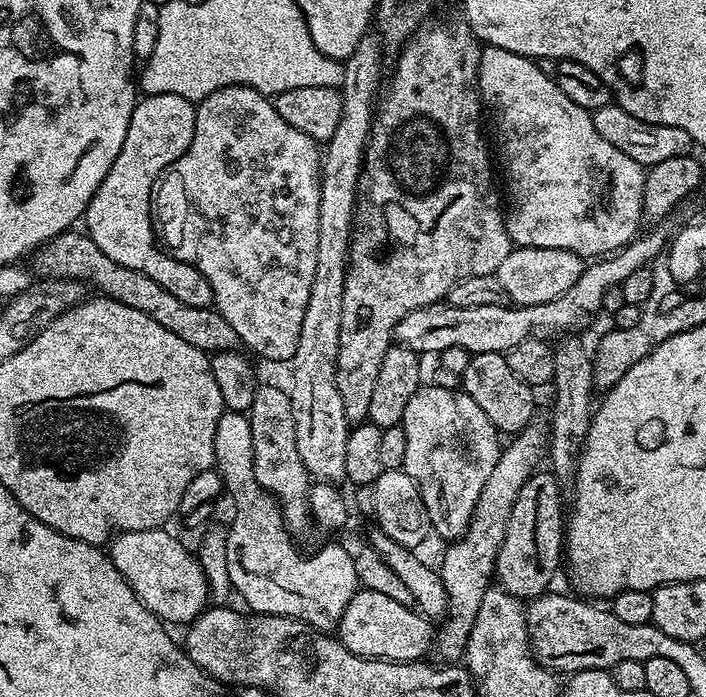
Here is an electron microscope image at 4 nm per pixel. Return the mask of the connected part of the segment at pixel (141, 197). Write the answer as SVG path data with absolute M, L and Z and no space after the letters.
M154 94L145 95L137 99L136 108L130 118L130 126L126 130L126 142L122 142L122 150L118 150L118 158L114 158L114 166L102 178L102 186L92 195L92 201L88 204L88 211L84 213L82 220L86 225L88 236L98 242L98 250L114 258L114 262L122 266L130 266L130 270L142 270L158 286L170 290L174 298L186 302L186 306L198 306L206 308L212 304L212 291L210 282L202 278L202 274L194 266L184 264L175 256L162 250L158 243L157 233L154 231L154 189L160 175L168 169L190 146L194 138L194 122L196 121L196 104L193 101L182 98L178 94Z

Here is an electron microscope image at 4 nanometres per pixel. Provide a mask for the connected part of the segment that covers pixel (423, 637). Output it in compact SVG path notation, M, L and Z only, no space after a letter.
M361 587L350 598L350 606L340 619L338 639L340 643L359 656L367 656L369 660L399 660L401 662L420 662L434 644L434 628L431 628L429 617L413 610L402 602L394 602L394 598L386 598L386 594L378 594L378 590Z

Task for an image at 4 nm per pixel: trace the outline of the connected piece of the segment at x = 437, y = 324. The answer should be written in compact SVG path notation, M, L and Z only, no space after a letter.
M665 218L652 226L648 233L645 231L643 234L637 235L635 240L631 240L624 245L619 252L611 253L603 258L593 259L585 267L582 278L578 278L578 282L574 282L574 286L570 286L570 290L566 290L566 294L562 294L556 300L519 306L509 306L507 303L498 306L454 306L447 302L422 306L418 310L410 310L410 314L406 314L406 318L402 318L402 322L398 322L394 333L395 339L398 341L399 347L409 348L418 354L425 354L424 352L438 354L442 350L450 350L450 346L462 346L467 352L473 354L477 352L503 352L506 354L514 346L518 346L518 342L526 342L527 340L551 341L552 336L557 335L556 337L559 337L561 334L575 333L572 332L575 328L582 327L595 312L599 313L601 311L602 298L611 287L620 286L620 283L629 274L634 274L634 270L651 265L659 257L656 255L660 251L663 253L669 247L674 236L672 222L671 219Z

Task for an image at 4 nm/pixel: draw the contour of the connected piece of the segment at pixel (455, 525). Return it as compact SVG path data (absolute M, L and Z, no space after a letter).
M422 386L406 402L402 427L406 434L403 470L417 484L429 514L431 531L444 542L464 535L478 494L494 471L502 451L502 440L495 426L482 414L482 406L462 390Z

